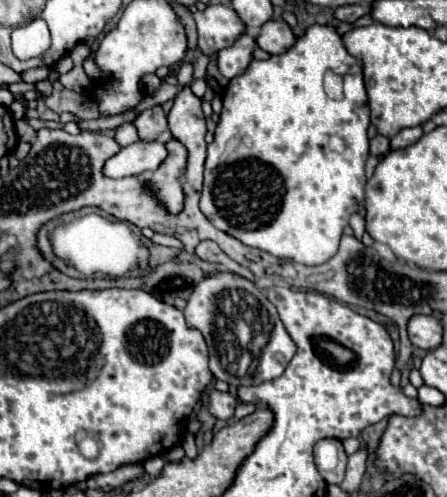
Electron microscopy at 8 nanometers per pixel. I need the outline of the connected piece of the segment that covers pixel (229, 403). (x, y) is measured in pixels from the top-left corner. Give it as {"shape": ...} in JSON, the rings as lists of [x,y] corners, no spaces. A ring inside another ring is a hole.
{"shape":[[[213,391],[211,393],[211,413],[217,417],[217,419],[223,419],[223,421],[229,421],[235,413],[235,407],[237,407],[237,399],[229,393],[219,393],[219,391]]]}

